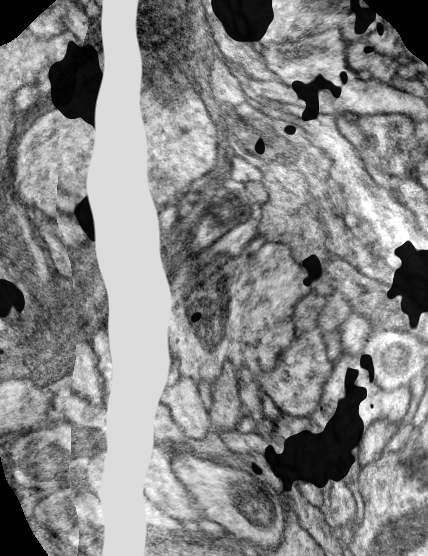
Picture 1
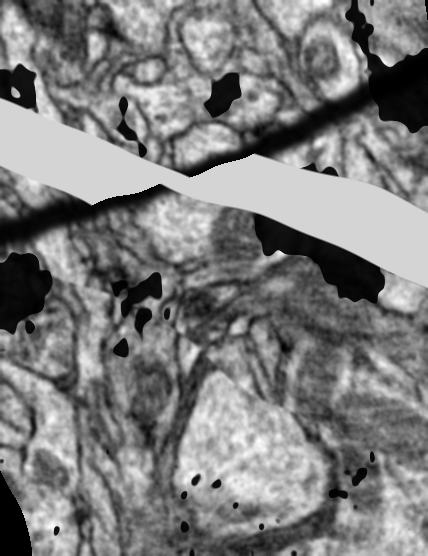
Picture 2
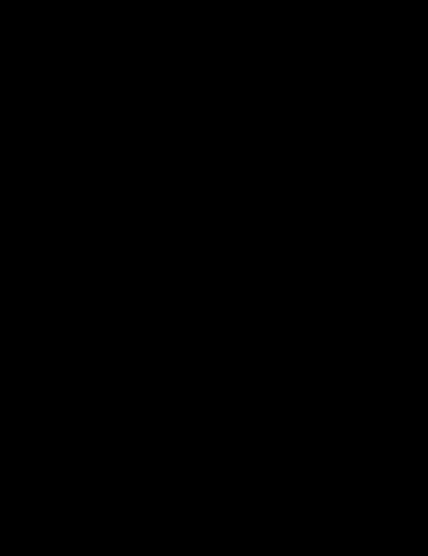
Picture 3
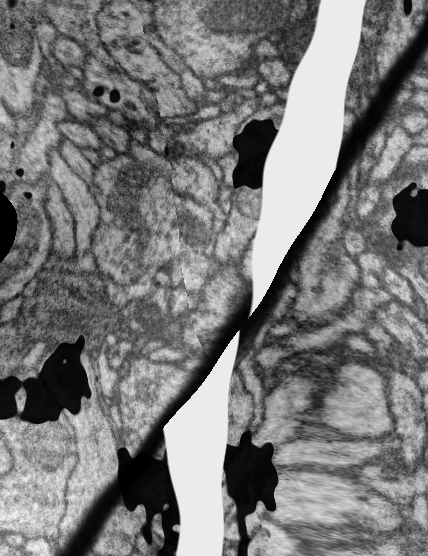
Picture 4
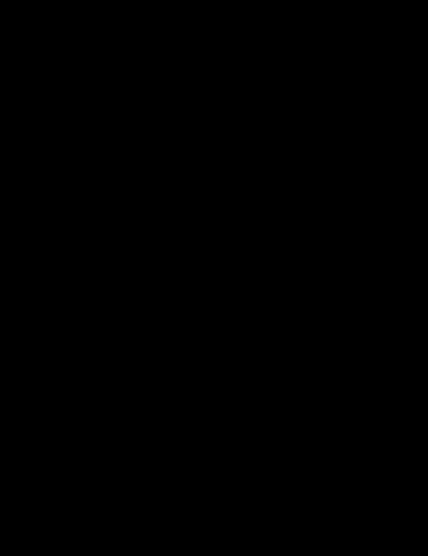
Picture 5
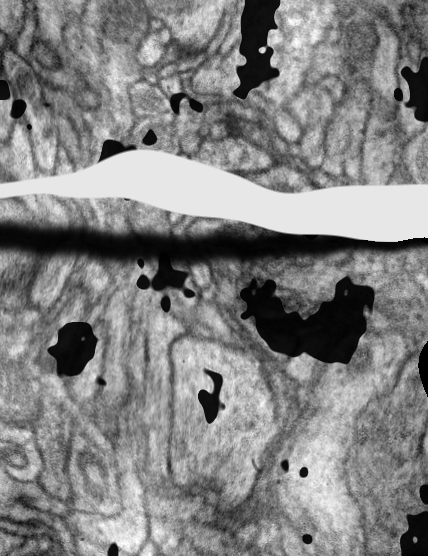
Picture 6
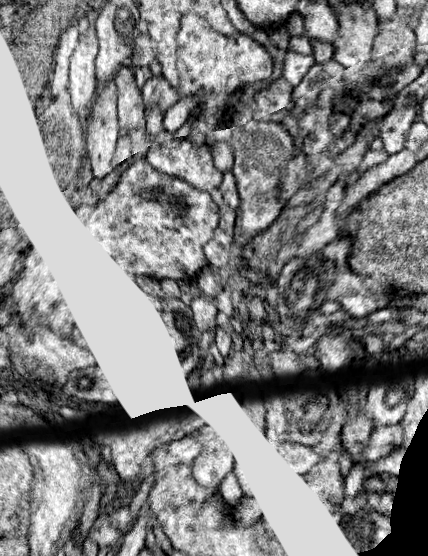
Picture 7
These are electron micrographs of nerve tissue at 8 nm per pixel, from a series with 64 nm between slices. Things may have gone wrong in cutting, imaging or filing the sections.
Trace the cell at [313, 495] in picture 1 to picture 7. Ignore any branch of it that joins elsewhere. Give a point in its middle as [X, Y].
[142, 53]

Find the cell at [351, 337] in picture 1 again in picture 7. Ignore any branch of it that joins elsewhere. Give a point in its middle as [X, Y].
[268, 104]

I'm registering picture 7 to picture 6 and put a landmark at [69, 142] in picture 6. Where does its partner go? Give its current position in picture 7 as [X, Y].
[368, 137]

